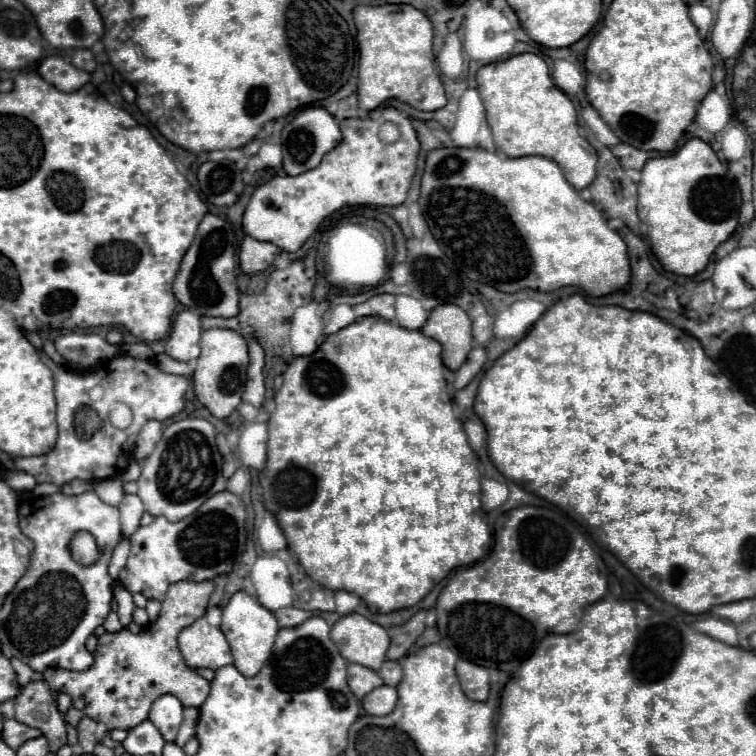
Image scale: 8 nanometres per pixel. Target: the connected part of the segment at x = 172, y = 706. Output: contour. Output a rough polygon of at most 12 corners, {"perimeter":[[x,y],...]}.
{"perimeter":[[173,694],[153,702],[149,720],[175,742],[183,704]]}

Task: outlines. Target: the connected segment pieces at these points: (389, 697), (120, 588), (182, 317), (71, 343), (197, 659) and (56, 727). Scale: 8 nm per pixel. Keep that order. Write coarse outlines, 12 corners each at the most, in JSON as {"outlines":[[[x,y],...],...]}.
{"outlines":[[[379,686],[361,700],[367,714],[385,716],[397,704],[393,686]],[[115,580],[117,614],[127,628],[135,610],[133,596]],[[177,314],[165,354],[181,362],[199,356],[201,320]],[[67,332],[53,344],[67,362],[95,366],[117,346],[93,332]],[[203,618],[181,630],[191,668],[233,664],[225,634]],[[29,682],[15,720],[39,728],[57,752],[67,744],[65,720],[45,682]]]}

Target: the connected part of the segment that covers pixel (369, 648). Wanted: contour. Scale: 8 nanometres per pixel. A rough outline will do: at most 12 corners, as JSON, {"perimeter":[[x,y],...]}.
{"perimeter":[[347,614],[331,638],[347,662],[379,670],[389,636],[361,614]]}

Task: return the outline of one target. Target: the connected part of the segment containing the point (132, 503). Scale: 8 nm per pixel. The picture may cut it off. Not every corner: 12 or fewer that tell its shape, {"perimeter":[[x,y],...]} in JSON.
{"perimeter":[[125,494],[119,504],[123,536],[129,538],[141,522],[143,502]]}

